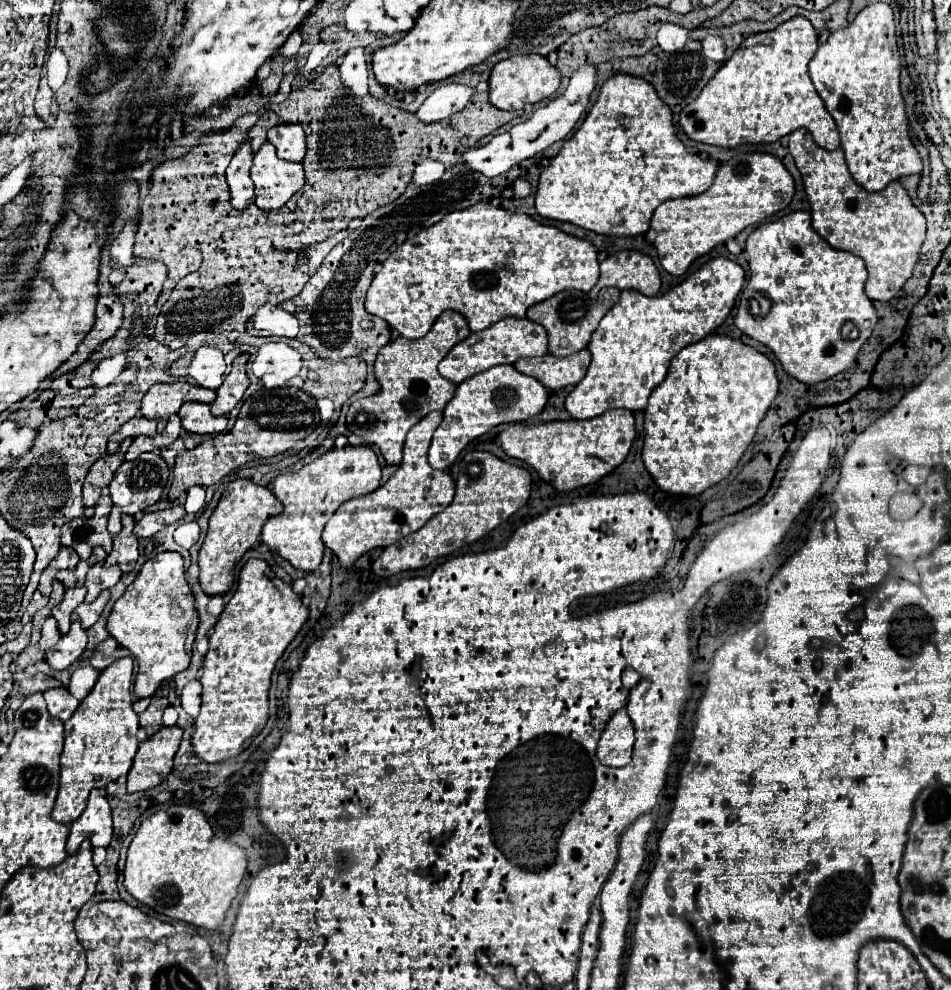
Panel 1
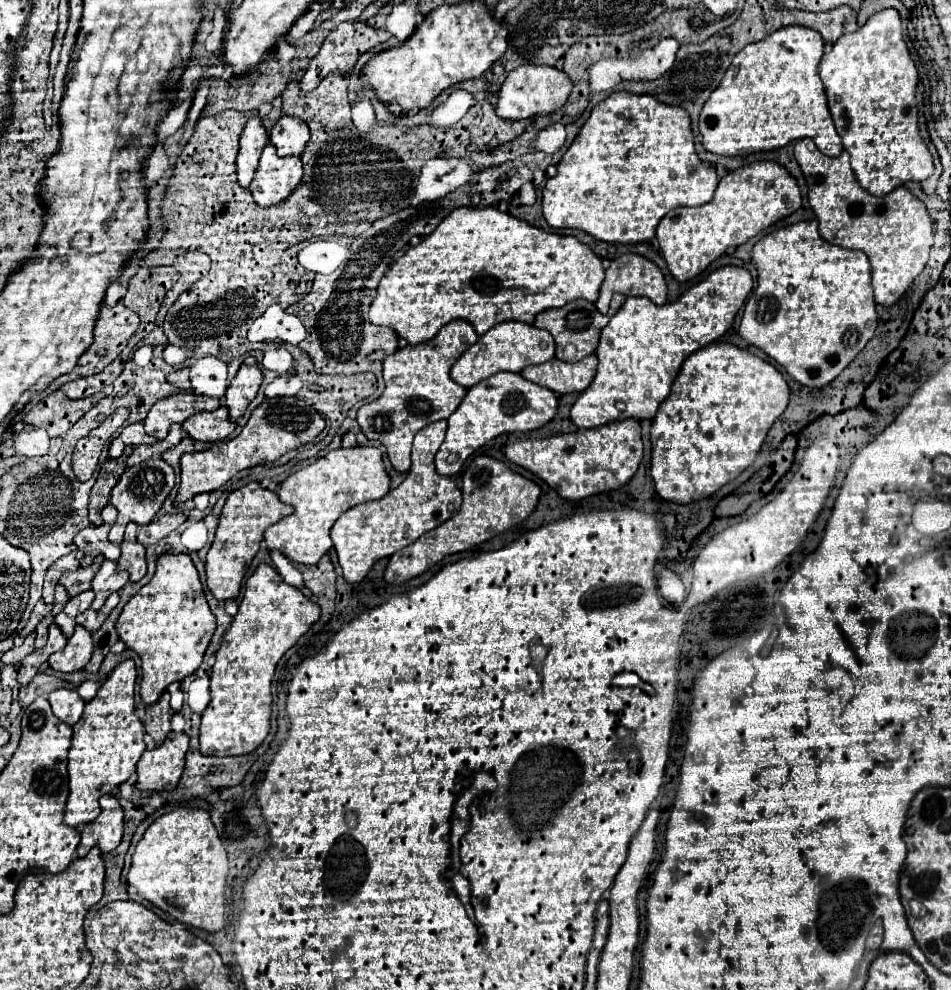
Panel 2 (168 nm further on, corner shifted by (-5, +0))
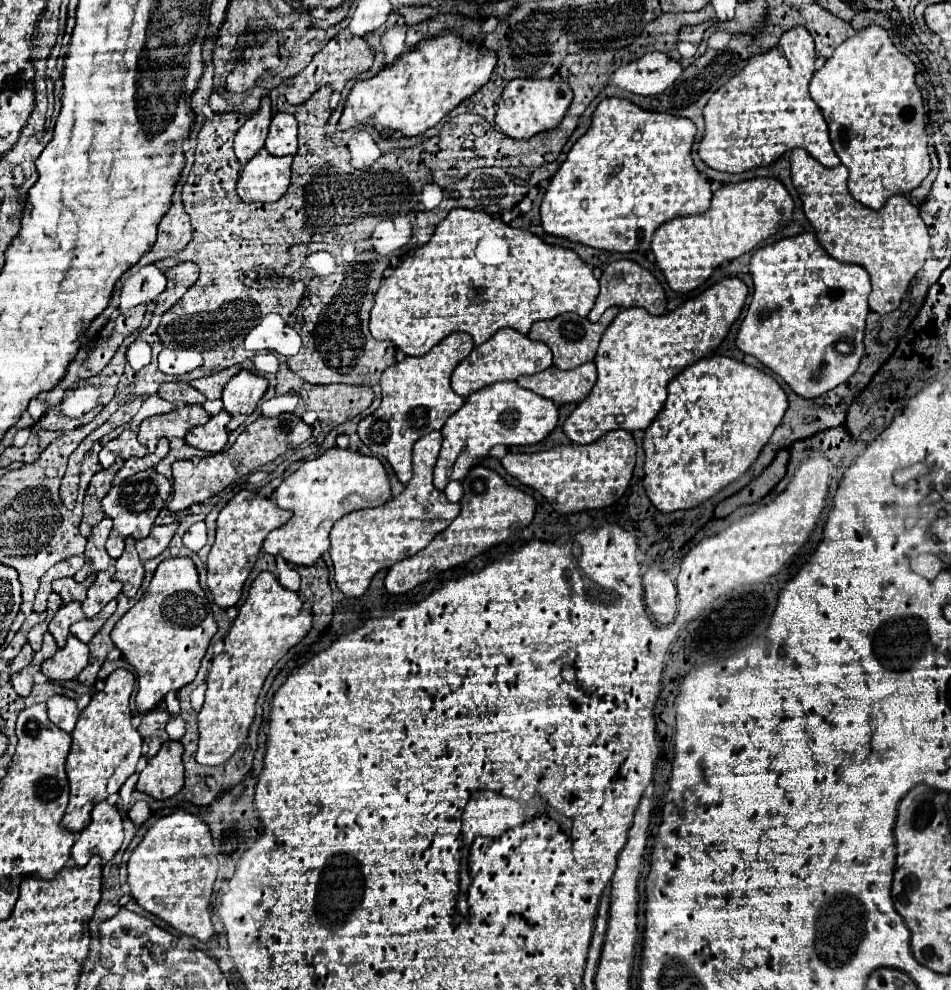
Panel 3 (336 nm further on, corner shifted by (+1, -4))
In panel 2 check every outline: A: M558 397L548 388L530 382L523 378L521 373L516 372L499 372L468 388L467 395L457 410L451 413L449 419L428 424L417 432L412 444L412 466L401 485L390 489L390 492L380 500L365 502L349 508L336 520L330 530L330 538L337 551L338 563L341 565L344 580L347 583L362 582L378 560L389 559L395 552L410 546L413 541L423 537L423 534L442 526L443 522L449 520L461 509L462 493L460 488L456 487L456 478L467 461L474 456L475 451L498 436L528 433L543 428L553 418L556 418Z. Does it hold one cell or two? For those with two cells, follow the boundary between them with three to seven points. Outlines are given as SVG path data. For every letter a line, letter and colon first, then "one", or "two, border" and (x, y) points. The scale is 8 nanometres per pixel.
A: two, border (447, 419), (444, 439), (436, 452), (434, 465), (442, 476), (455, 478)

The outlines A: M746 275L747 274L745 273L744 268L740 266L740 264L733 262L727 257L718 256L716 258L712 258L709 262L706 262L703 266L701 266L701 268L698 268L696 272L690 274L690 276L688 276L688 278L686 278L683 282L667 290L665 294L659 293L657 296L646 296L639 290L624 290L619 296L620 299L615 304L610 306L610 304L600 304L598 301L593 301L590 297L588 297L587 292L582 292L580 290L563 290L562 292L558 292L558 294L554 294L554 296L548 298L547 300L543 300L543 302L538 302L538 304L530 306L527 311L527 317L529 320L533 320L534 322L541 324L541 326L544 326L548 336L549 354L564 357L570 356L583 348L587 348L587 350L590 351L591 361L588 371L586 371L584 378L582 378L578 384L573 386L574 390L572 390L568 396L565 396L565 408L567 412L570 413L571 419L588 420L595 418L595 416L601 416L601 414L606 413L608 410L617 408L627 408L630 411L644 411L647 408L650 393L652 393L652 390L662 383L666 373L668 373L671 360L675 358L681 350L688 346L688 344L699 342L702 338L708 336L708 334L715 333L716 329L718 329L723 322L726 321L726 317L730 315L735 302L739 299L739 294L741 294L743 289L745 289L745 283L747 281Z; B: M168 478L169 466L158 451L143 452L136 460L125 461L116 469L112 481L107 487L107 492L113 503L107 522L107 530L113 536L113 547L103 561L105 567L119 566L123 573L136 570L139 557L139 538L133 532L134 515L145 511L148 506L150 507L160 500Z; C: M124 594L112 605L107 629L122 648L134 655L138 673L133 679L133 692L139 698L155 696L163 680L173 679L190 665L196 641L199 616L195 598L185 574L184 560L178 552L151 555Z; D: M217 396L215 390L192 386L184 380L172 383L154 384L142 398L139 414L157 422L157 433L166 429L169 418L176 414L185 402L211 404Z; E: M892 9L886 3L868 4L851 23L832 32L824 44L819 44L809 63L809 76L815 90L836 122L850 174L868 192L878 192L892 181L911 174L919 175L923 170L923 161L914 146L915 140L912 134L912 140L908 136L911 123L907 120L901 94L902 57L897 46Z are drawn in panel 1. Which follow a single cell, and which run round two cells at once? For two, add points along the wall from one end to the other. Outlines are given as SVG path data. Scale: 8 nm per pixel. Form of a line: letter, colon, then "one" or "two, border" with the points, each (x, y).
A: two, border (611, 306), (599, 320), (591, 334), (587, 347)
B: two, border (133, 517), (129, 514), (123, 514), (120, 517), (119, 531), (113, 536)
C: one
D: one
E: one

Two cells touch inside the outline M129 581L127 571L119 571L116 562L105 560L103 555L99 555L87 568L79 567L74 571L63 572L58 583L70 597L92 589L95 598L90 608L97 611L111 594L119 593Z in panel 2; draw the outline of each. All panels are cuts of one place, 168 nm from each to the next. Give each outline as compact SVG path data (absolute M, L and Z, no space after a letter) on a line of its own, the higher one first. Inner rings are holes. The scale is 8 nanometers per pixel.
M99 555L95 557L93 563L87 568L79 567L74 571L65 571L58 583L67 590L67 594L70 597L78 596L82 592L92 589L92 580L104 560L104 556Z
M104 560L92 580L95 598L90 608L95 611L101 609L107 598L111 597L111 594L119 593L119 590L122 590L129 581L127 571L119 571L116 562Z

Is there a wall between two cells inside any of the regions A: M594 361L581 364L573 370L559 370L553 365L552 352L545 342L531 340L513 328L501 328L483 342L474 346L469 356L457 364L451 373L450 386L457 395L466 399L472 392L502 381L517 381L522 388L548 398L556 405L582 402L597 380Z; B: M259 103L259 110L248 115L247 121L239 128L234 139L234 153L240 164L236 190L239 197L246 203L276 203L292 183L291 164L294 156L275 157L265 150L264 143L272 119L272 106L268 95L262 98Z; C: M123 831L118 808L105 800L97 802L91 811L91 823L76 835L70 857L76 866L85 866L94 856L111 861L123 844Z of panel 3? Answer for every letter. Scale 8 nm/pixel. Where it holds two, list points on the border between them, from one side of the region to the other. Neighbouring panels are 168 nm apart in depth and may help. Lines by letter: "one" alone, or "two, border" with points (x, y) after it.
A: two, border (552, 365), (537, 373), (523, 374), (517, 380)
B: two, border (263, 146), (252, 156), (240, 167)
C: one

